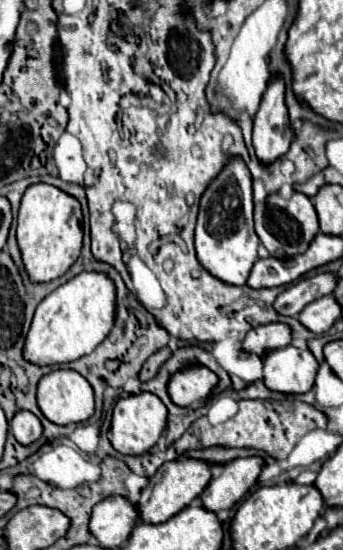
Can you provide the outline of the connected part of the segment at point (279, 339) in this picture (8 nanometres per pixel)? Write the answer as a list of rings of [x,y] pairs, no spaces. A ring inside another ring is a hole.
[[[266,323],[246,333],[244,351],[250,351],[262,357],[264,351],[286,347],[290,343],[292,343],[292,329],[288,323]]]

